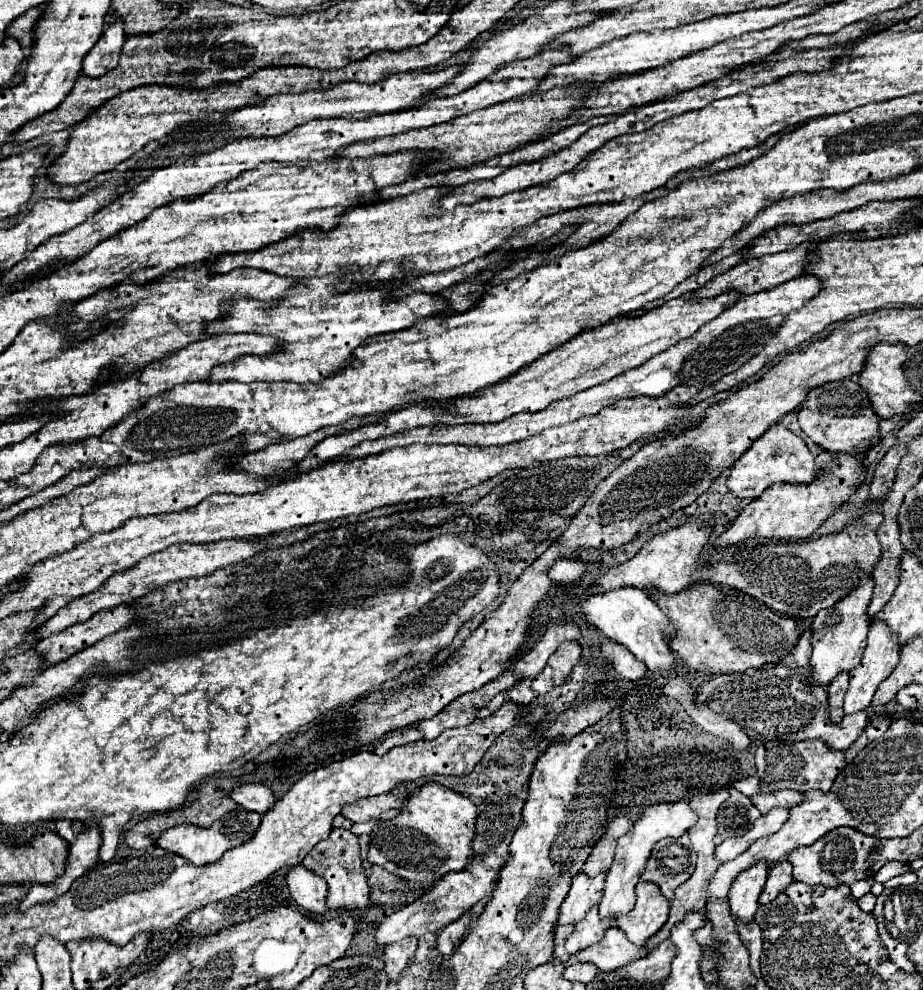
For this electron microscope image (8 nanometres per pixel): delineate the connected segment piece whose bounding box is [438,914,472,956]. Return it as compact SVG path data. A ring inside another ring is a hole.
M464 914L460 916L458 920L454 920L452 924L448 924L440 934L438 934L438 952L442 956L450 956L454 946L464 938L466 930L468 930L468 924L472 922L472 916L470 914Z

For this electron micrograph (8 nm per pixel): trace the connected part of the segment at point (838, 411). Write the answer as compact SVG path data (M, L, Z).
M852 380L830 382L810 390L798 412L798 422L806 436L832 454L858 454L880 442L880 418L874 412L868 394Z

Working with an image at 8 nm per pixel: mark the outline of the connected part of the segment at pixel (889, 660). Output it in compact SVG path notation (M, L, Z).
M872 620L864 656L862 656L860 664L850 672L850 688L844 698L844 714L854 714L854 712L866 710L870 706L878 684L884 678L888 678L890 672L898 666L898 650L900 650L900 646L898 646L898 642L894 642L894 638L890 638L890 630L886 630L886 626L882 626L882 622Z

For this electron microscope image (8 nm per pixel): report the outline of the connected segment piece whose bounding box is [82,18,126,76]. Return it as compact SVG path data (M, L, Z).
M118 18L116 22L112 22L106 28L106 32L92 46L92 50L84 56L82 74L86 74L86 76L102 76L102 74L110 72L112 68L116 68L124 40L126 40L124 22L122 22L122 18Z

